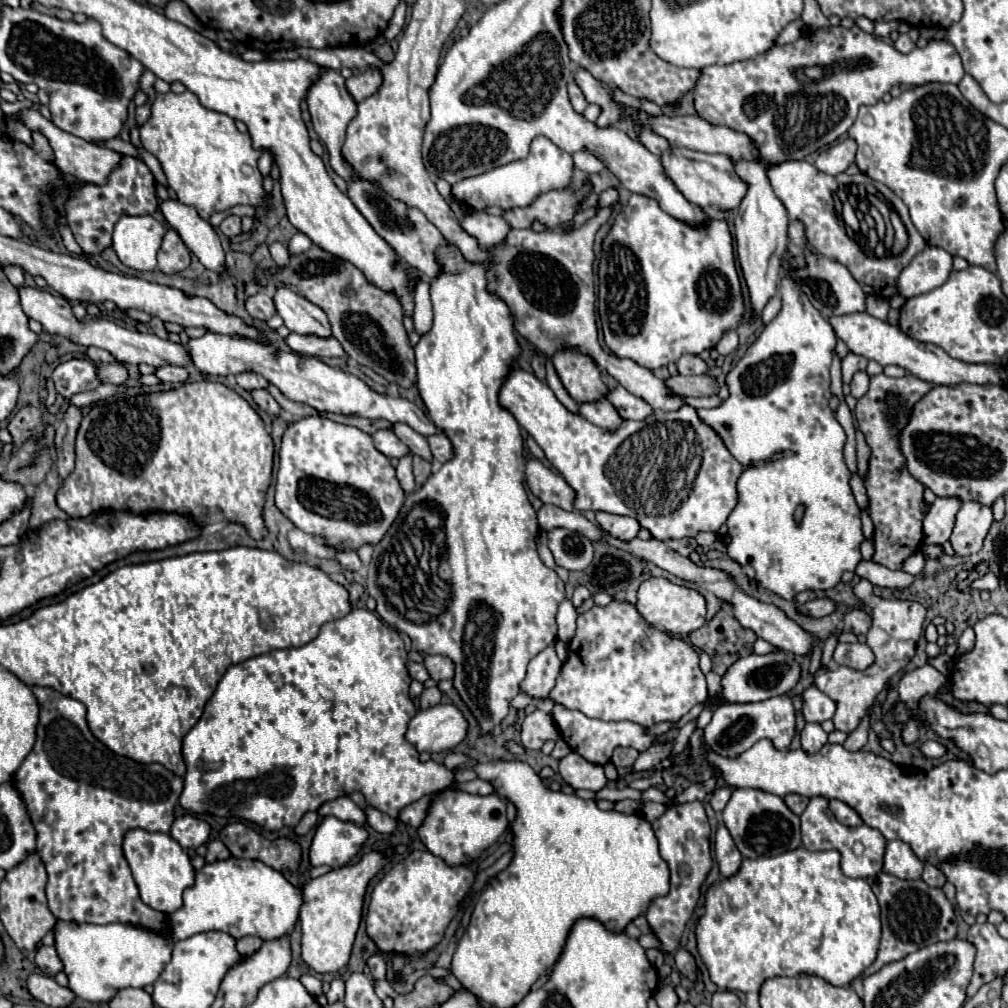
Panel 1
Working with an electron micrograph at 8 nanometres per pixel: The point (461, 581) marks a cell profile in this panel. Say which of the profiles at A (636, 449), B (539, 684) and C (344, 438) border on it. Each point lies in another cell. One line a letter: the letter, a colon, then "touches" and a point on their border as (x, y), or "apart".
A: touches (501, 405)
B: touches (530, 660)
C: touches (393, 523)

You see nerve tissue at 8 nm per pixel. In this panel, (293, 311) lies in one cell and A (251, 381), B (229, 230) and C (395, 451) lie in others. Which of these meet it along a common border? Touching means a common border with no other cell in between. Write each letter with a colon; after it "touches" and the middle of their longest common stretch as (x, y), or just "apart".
A: apart
B: apart
C: apart

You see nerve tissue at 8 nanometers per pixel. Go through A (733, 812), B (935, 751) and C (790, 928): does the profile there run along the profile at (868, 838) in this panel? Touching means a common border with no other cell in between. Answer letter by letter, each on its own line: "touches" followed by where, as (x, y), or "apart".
A: touches (800, 831)
B: apart
C: touches (840, 861)

